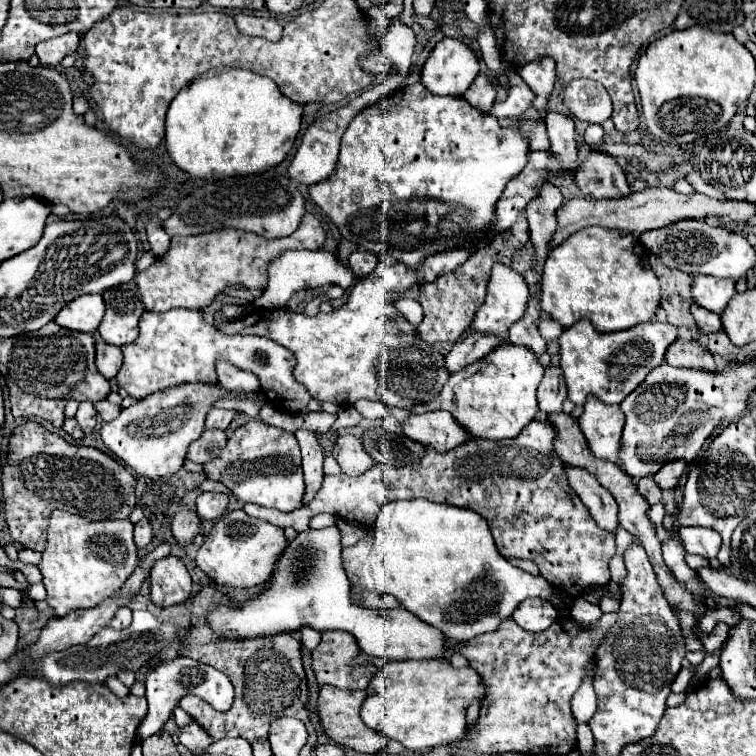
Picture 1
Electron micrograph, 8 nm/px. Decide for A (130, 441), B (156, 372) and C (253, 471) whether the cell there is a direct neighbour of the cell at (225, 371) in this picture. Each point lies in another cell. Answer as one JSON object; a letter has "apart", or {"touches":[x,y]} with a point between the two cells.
{"A":{"touches":[223,388]},"B":{"touches":[240,370]},"C":"apart"}

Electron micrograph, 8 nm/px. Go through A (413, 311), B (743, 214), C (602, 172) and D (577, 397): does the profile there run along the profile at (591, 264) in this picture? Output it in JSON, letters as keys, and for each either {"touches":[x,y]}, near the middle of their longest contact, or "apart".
{"A":"apart","B":{"touches":[598,226]},"C":"apart","D":{"touches":[607,332]}}

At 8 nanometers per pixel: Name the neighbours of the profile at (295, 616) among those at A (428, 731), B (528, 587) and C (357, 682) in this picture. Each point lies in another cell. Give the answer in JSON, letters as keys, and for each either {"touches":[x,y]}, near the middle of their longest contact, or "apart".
{"A":{"touches":[416,659]},"B":{"touches":[425,623]},"C":{"touches":[346,632]}}

